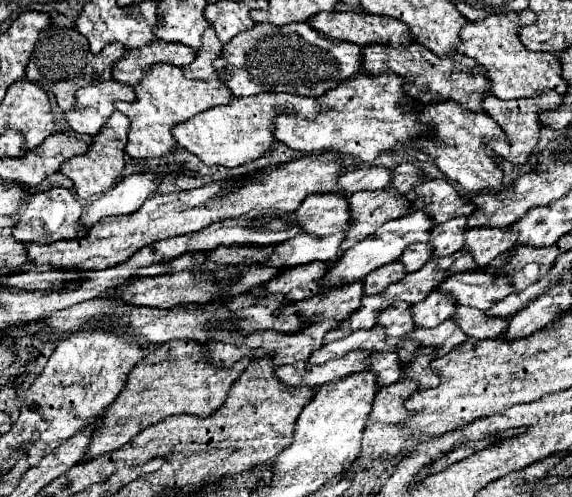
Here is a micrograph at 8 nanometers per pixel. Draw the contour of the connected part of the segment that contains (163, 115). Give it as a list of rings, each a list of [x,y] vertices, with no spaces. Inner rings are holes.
[[[157,63],[151,65],[145,71],[145,77],[133,87],[135,101],[115,101],[115,109],[119,109],[123,115],[129,117],[129,133],[127,133],[127,153],[137,159],[151,159],[161,157],[165,153],[171,153],[177,149],[177,143],[173,143],[171,127],[175,123],[181,123],[201,111],[207,111],[215,105],[229,103],[233,95],[229,95],[229,89],[221,81],[195,81],[185,79],[181,75],[181,69],[169,63]]]

